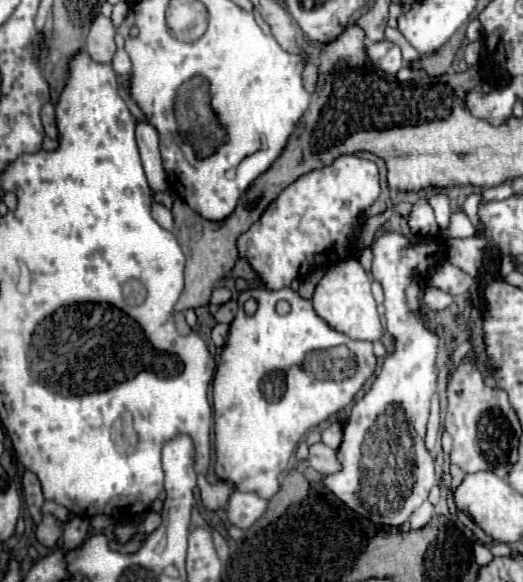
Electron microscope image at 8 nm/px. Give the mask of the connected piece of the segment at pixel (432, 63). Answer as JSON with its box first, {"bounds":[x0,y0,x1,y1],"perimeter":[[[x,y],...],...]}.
{"bounds":[412,40,458,76],"perimeter":[[[450,40],[450,42],[446,42],[446,46],[442,46],[434,54],[420,56],[412,64],[412,68],[418,68],[418,70],[422,70],[428,76],[442,76],[450,68],[450,64],[452,64],[452,60],[456,56],[456,50],[458,50],[458,42]]]}

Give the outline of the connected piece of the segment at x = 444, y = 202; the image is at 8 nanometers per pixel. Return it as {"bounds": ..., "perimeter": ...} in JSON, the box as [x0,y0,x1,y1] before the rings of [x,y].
{"bounds":[430,192,450,230],"perimeter":[[[439,192],[432,195],[430,198],[430,204],[434,210],[436,221],[442,230],[446,230],[450,226],[450,198],[448,198],[445,192]]]}

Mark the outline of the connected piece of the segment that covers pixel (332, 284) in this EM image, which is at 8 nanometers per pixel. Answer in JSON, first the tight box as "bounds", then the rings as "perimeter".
{"bounds":[312,260,384,342],"perimeter":[[[342,260],[330,266],[316,286],[312,304],[320,318],[324,318],[330,326],[334,326],[342,334],[348,334],[350,338],[374,342],[384,336],[384,328],[380,322],[380,314],[376,310],[368,276],[356,260]]]}

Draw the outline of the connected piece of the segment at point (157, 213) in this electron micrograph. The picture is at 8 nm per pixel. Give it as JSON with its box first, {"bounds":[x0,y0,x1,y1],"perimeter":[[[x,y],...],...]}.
{"bounds":[152,202,172,230],"perimeter":[[[154,202],[152,204],[152,216],[154,216],[154,220],[162,226],[162,228],[166,228],[166,230],[172,230],[172,212],[164,206],[164,204],[158,204],[158,202]]]}

